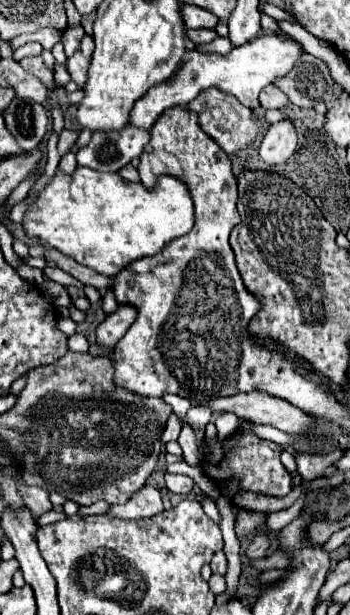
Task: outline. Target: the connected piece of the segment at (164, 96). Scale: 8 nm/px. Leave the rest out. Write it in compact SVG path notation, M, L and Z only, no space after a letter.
M281 33L259 35L253 41L241 45L241 47L235 47L227 55L207 55L207 53L199 53L195 49L187 51L183 55L183 73L177 73L169 81L147 91L147 95L143 95L143 99L139 99L133 107L133 111L129 113L129 125L141 127L141 129L151 129L151 125L159 119L159 115L165 109L185 107L189 101L193 101L199 95L199 91L209 89L209 87L219 87L221 91L235 95L249 109L257 109L261 89L267 87L269 83L273 83L273 79L287 75L297 65L297 59L303 53L305 51L303 51L301 43L287 39Z

